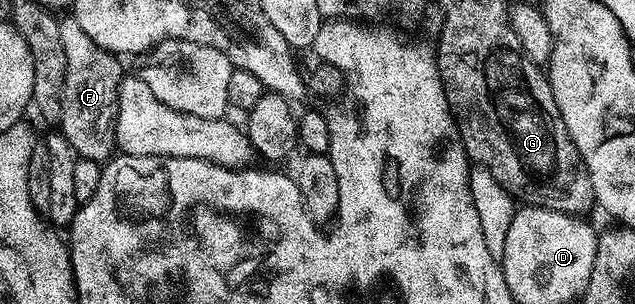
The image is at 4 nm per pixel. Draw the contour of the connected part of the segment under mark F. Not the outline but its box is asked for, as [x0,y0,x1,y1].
[60,19,120,163]

